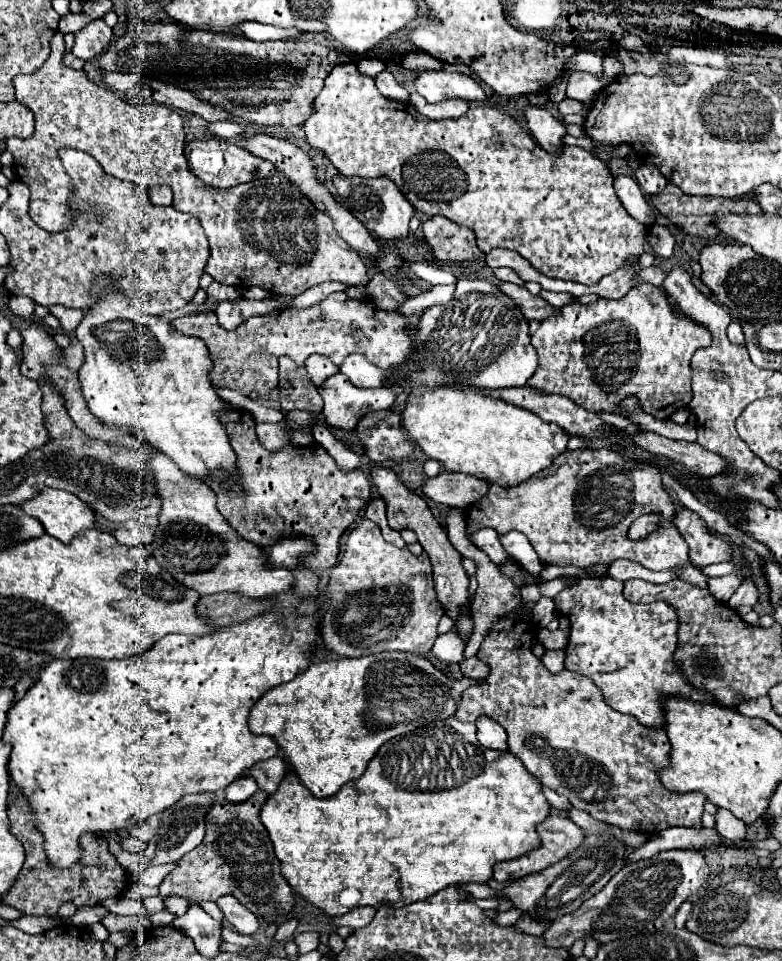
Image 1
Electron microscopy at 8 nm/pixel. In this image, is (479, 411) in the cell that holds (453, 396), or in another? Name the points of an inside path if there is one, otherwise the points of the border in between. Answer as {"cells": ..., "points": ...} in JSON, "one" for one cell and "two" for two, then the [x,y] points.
{"cells":"one","points":[[467,404]]}

